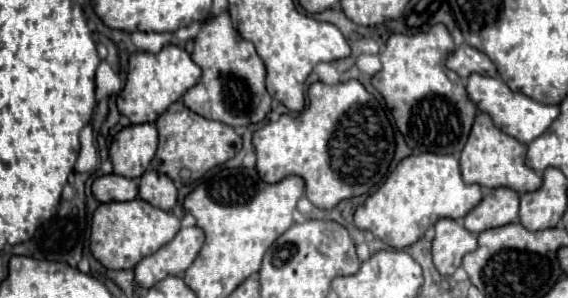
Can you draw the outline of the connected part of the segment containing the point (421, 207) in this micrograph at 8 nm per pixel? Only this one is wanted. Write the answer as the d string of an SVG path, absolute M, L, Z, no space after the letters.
M413 153L395 167L387 181L373 195L369 195L363 205L357 207L355 225L363 231L371 231L377 239L395 249L405 249L417 243L439 219L461 219L481 199L481 187L469 185L461 179L459 161L453 155Z

